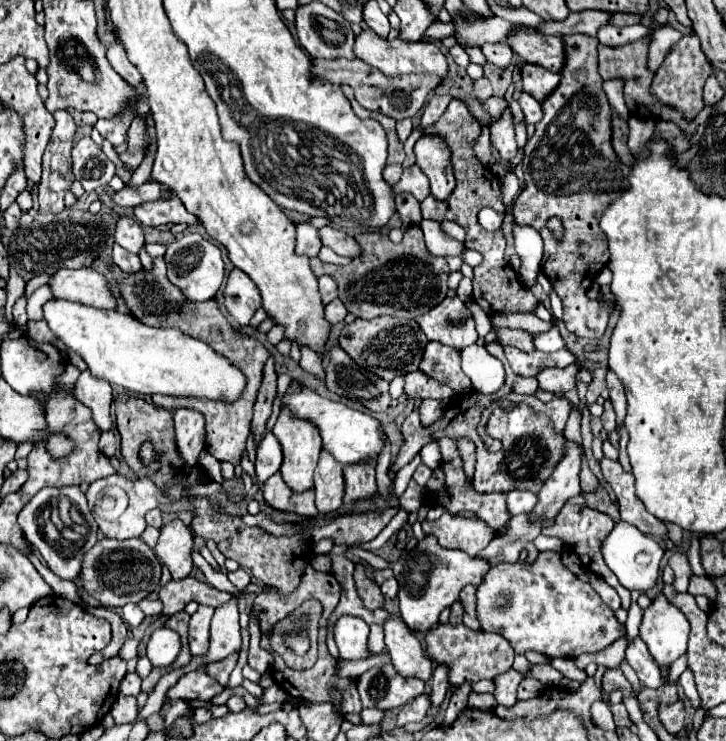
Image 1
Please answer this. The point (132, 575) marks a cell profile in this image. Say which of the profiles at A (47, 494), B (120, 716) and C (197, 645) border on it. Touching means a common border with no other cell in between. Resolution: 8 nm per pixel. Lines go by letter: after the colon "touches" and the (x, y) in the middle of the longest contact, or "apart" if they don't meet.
A: touches (83, 557)
B: apart
C: apart

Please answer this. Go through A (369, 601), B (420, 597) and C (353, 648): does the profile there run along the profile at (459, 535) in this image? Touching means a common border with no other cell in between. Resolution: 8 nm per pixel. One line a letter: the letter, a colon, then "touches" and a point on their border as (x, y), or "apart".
A: apart
B: touches (451, 548)
C: apart

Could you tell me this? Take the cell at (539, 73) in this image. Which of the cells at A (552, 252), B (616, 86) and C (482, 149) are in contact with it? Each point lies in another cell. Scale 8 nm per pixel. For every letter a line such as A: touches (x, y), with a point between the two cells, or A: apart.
A: touches (554, 90)
B: apart
C: apart

